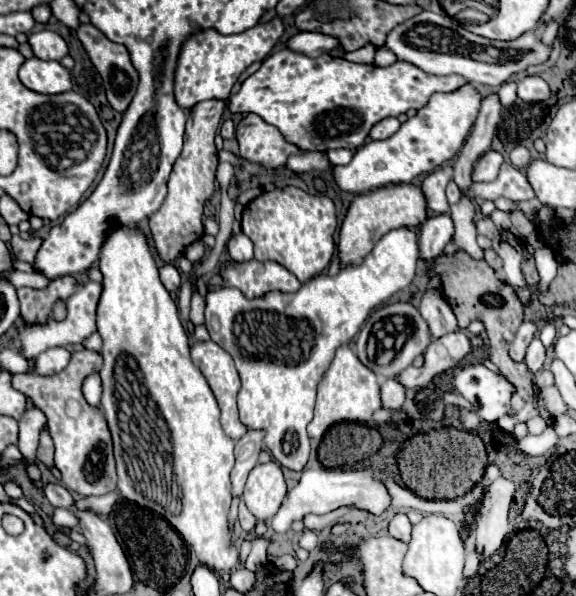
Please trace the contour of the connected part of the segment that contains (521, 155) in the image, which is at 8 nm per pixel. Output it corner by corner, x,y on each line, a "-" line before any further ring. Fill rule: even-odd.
516,145
512,151
510,151
510,161
514,167
518,169
526,169
530,165
530,151
524,147
524,145

